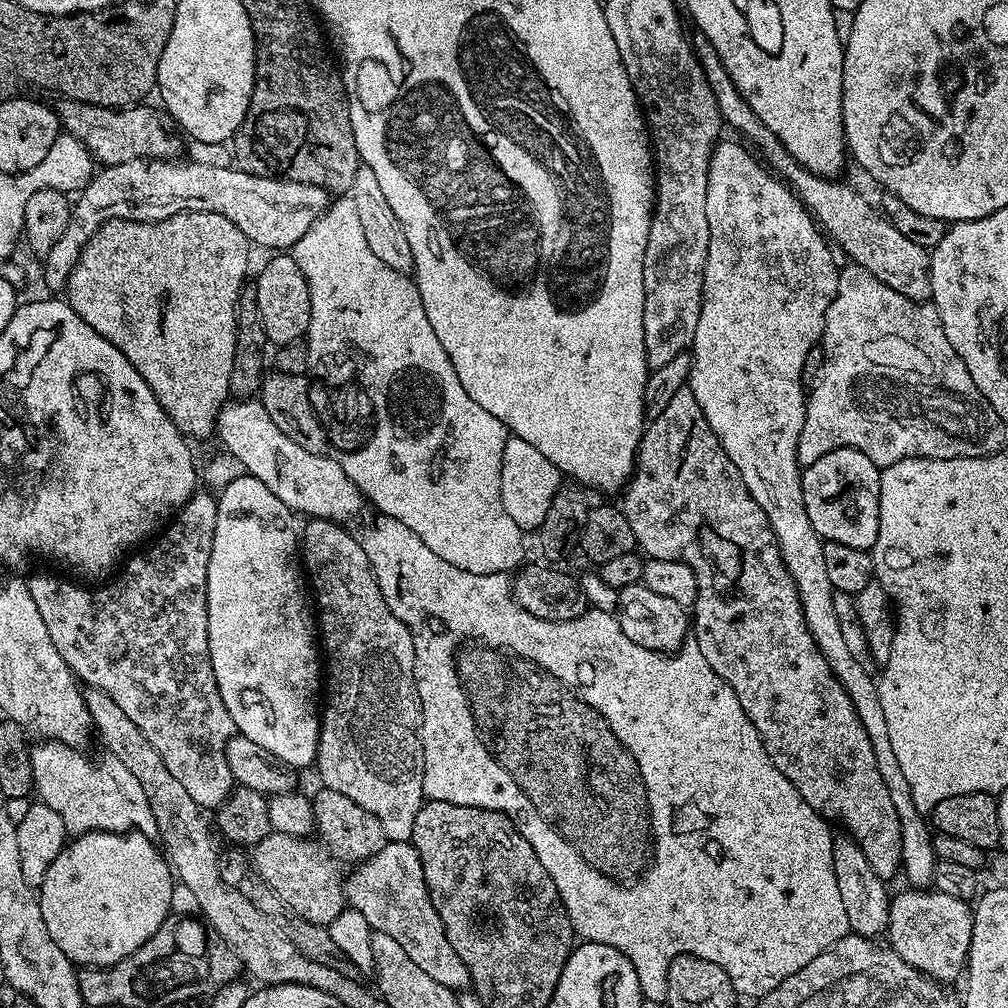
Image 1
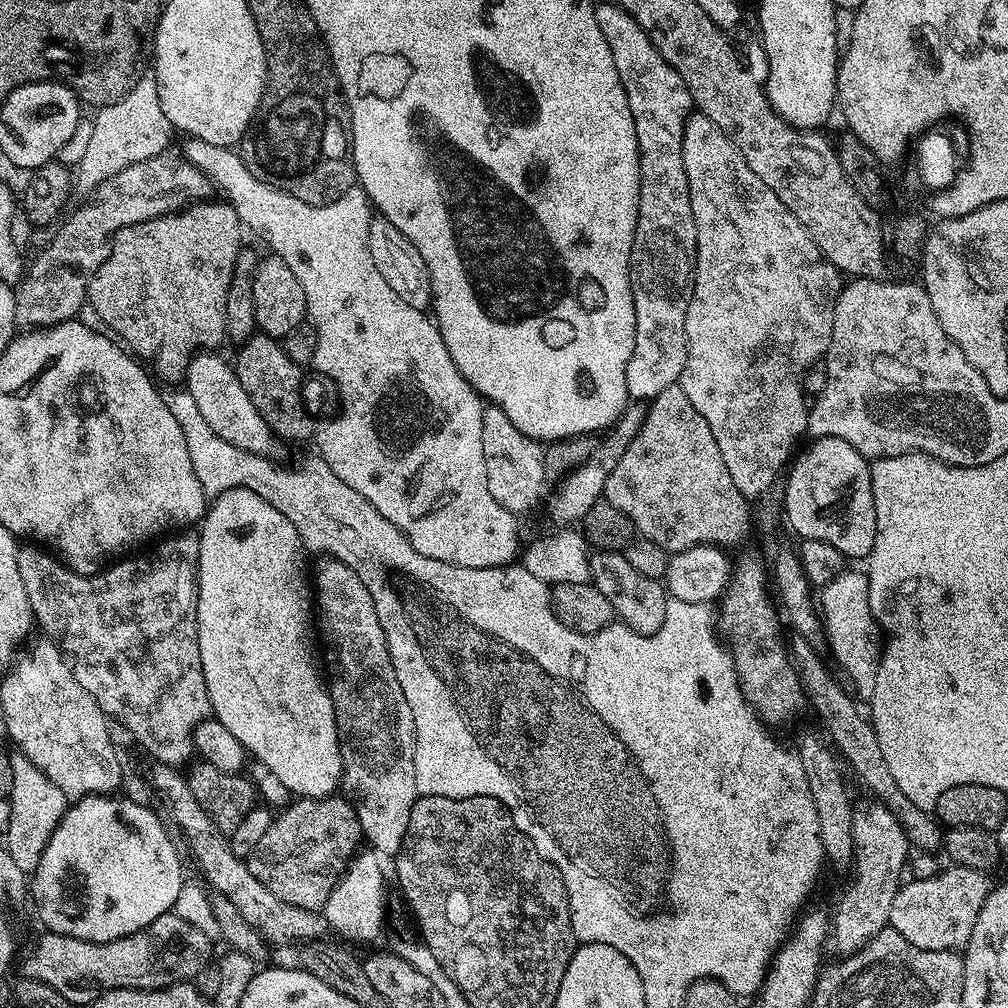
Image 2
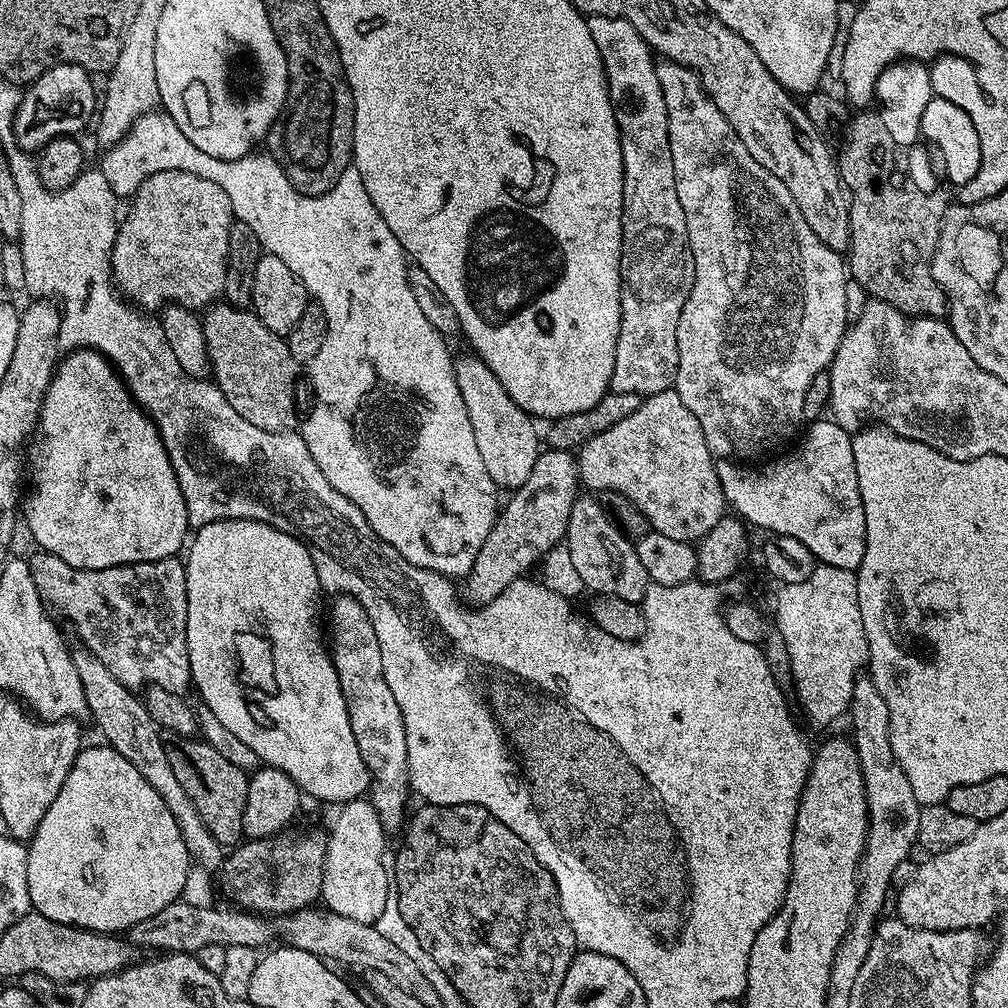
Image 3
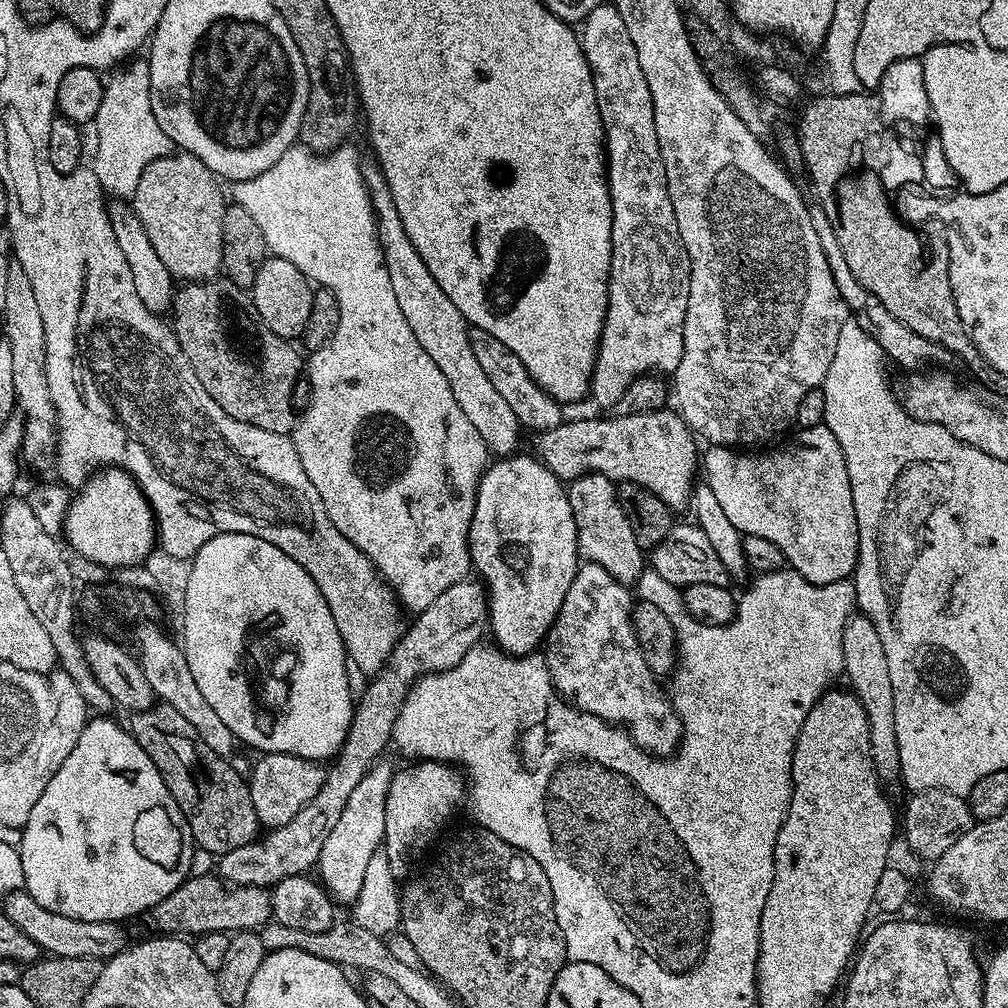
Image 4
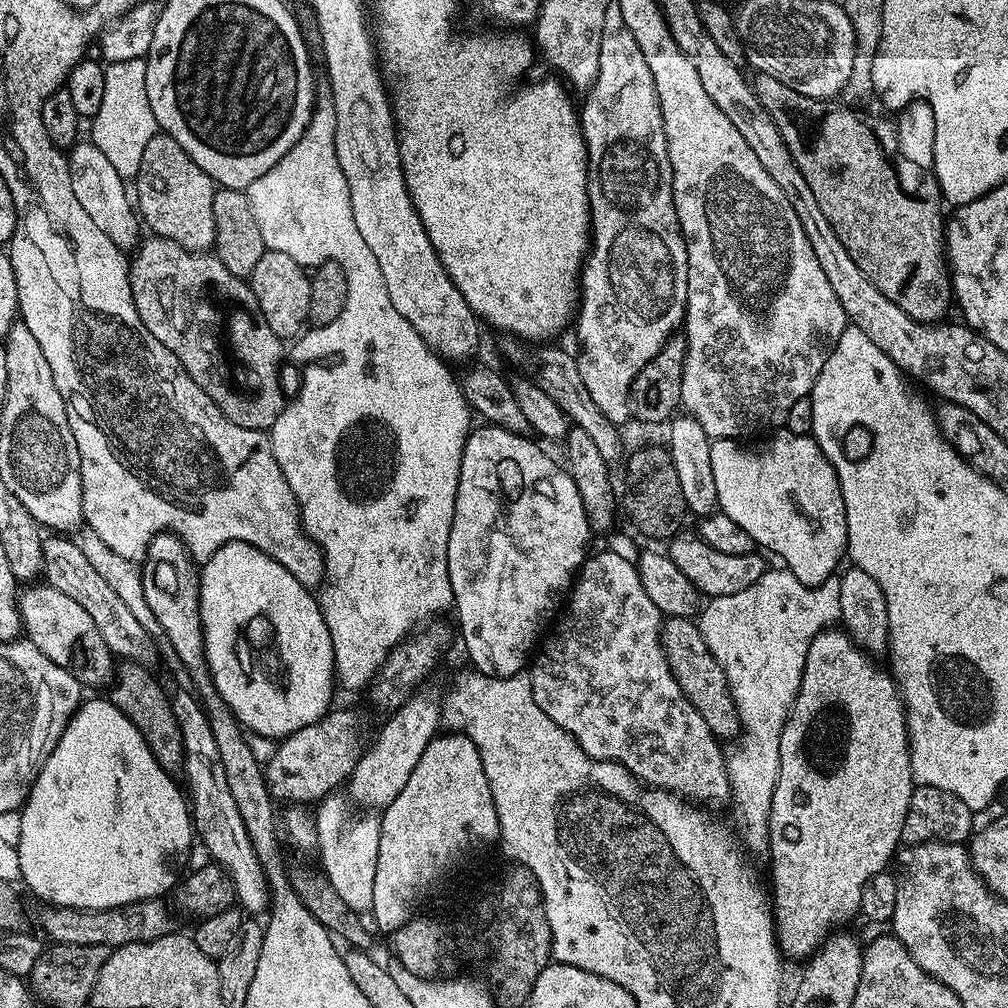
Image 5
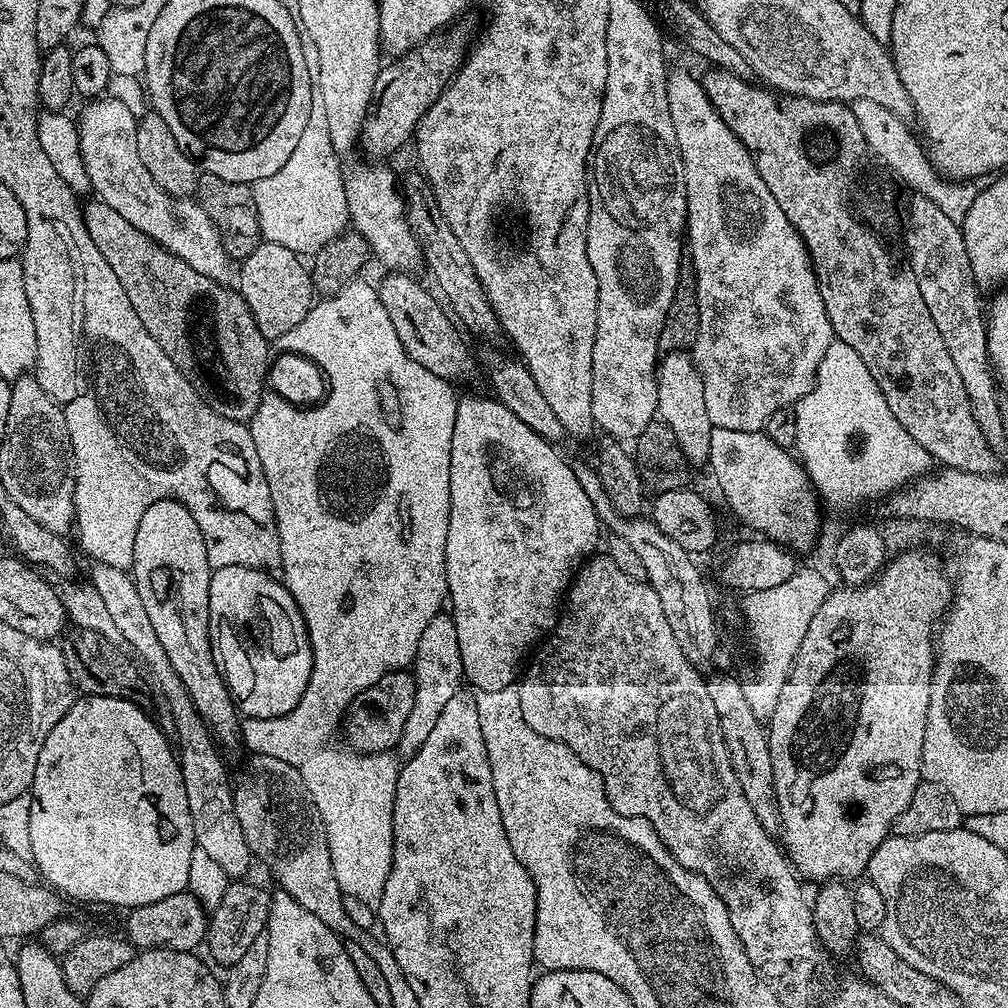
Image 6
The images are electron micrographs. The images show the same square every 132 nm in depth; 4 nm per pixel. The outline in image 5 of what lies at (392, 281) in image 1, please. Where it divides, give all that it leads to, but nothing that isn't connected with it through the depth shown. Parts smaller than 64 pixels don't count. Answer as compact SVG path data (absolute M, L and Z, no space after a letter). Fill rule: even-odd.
M133 58L124 62L114 61L105 67L106 91L98 114L91 117L90 142L106 154L110 166L125 178L134 178L142 166L142 150L152 136L157 135L156 119L146 98L146 59ZM317 75L314 80L312 120L300 136L300 141L272 169L262 174L262 178L254 181L246 191L250 206L254 210L254 219L258 221L258 230L262 230L262 242L267 251L281 252L289 258L294 258L294 262L305 266L319 266L325 260L332 260L335 264L340 264L346 274L348 293L346 306L340 317L332 324L309 327L291 345L293 348L290 348L290 360L304 367L304 385L301 386L300 393L297 394L293 404L292 401L285 403L282 414L270 429L270 443L274 458L300 506L300 523L304 525L304 530L310 539L324 551L326 583L319 589L318 599L334 646L336 680L339 687L341 684L344 688L365 687L364 689L367 689L375 681L380 668L395 648L400 647L425 622L436 618L431 618L431 616L436 616L439 612L446 611L447 608L449 611L453 607L452 586L448 573L448 547L462 470L462 452L466 446L468 433L474 424L474 413L468 407L468 399L464 397L461 381L457 377L456 380L452 377L452 372L448 369L451 367L426 346L418 330L414 330L414 326L410 326L410 322L406 322L406 318L402 318L402 314L394 310L394 302L390 302L390 290L386 290L386 278L382 278L378 258L374 258L370 246L366 246L362 234L358 234L358 225L354 223L354 210L350 206L350 190L346 186L346 174L342 174L342 166L338 164L338 154L334 146L337 126L338 118L332 101L332 87L325 75Z

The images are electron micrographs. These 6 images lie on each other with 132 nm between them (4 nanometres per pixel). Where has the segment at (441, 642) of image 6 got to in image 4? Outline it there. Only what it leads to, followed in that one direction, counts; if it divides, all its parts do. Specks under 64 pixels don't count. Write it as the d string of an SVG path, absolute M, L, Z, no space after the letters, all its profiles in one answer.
M377 762L354 786L349 800L330 833L330 838L322 845L322 854L318 865L319 883L324 886L328 894L335 901L351 905L358 898L362 890L362 878L366 878L366 866L370 866L370 858L374 858L376 852L381 851L384 839L384 827L386 826L386 794L390 790L393 765Z

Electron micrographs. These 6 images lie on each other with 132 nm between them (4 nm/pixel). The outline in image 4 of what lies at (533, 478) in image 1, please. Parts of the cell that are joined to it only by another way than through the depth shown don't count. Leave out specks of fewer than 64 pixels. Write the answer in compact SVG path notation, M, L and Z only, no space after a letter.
M375 162L361 163L362 178L372 197L372 209L376 215L376 233L380 239L380 249L384 255L384 265L390 274L390 286L394 290L394 298L398 298L398 310L410 322L410 330L414 330L414 338L418 338L418 346L430 354L430 358L446 374L446 382L450 382L450 391L458 406L462 406L462 414L470 418L474 430L482 438L489 453L493 457L511 456L517 451L516 443L520 440L522 425L514 418L514 410L502 399L502 394L494 390L490 378L482 371L482 365L474 359L474 350L468 337L469 323L464 315L446 298L442 286L434 282L434 274L422 262L422 254L406 238L406 230L402 227L402 218L398 218L398 206L394 206L394 198L388 189L388 179L382 174L380 165Z

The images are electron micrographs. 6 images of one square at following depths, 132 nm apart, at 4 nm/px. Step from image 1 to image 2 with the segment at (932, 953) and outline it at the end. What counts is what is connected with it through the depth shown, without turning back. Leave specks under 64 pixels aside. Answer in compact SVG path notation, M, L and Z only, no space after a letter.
M948 866L932 878L909 879L901 883L898 894L894 894L894 906L890 906L889 925L919 948L930 950L962 950L970 942L974 922L982 902L986 902L990 883L978 868Z

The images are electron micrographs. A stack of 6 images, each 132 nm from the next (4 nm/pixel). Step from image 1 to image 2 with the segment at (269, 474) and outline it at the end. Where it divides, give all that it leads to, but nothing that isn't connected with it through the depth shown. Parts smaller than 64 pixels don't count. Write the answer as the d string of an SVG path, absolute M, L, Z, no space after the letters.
M197 351L188 364L182 381L183 387L190 394L190 398L194 398L194 406L198 406L198 414L202 414L202 418L206 418L206 426L210 426L210 430L214 434L218 434L218 438L230 442L230 446L235 448L242 448L259 456L268 456L271 448L278 444L277 437L270 425L262 418L262 414L258 414L254 402L250 402L250 394L246 394L246 390L242 390L242 382L238 382L235 367L229 361L227 364L222 357L215 356L212 352L215 351Z

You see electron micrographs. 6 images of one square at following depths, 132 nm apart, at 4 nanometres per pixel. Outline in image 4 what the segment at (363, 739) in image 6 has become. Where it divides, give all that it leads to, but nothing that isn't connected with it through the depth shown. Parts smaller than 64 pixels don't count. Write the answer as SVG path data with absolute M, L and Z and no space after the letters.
M266 752L259 759L248 780L254 814L258 814L258 822L265 829L286 826L286 822L290 822L290 818L294 818L294 814L298 814L298 810L318 794L318 790L322 790L325 769L315 760L298 758L294 754Z

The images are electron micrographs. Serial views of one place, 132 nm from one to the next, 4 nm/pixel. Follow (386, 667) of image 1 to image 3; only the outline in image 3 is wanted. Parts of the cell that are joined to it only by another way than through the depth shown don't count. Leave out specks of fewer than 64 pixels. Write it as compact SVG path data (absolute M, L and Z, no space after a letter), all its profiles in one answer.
M340 594L333 600L336 601L332 604L330 655L338 674L338 686L342 686L342 698L346 698L346 714L350 714L350 730L354 730L358 754L362 754L362 762L366 762L372 775L370 803L385 833L399 833L406 824L410 797L406 726L402 722L402 712L394 702L394 694L390 694L390 688L386 686L386 674L382 674L382 650L366 610L353 596Z

